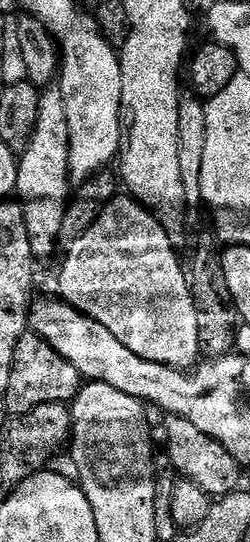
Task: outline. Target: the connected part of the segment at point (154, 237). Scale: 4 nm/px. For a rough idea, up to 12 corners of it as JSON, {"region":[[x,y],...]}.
{"region":[[116,195],[70,242],[58,296],[133,355],[200,360],[159,218]]}

